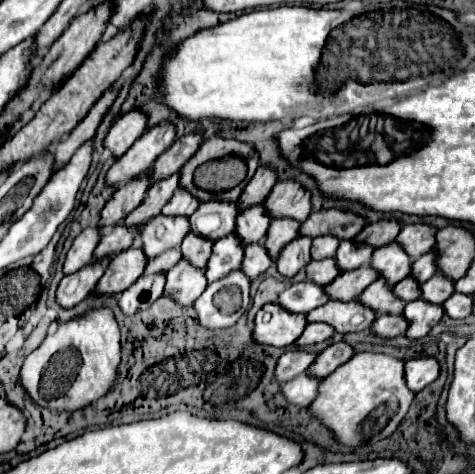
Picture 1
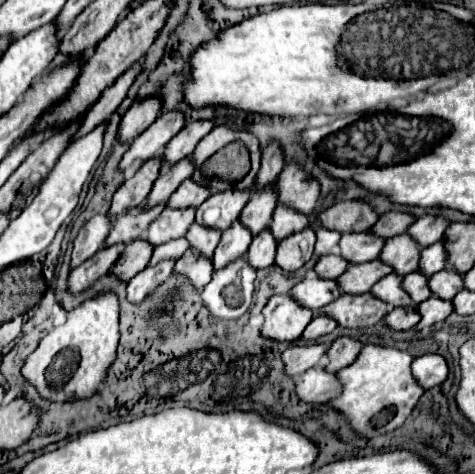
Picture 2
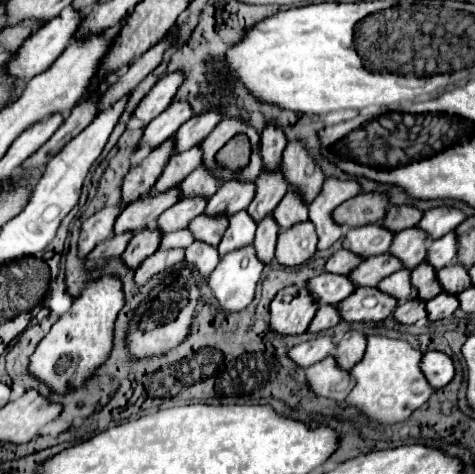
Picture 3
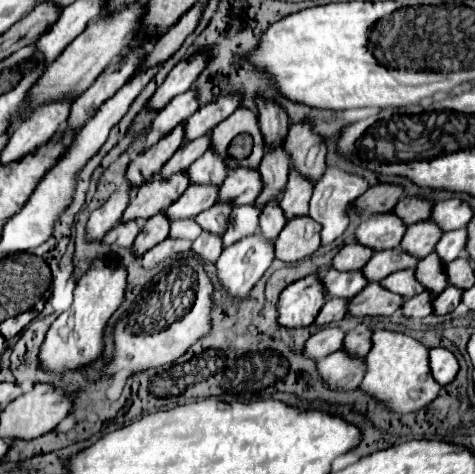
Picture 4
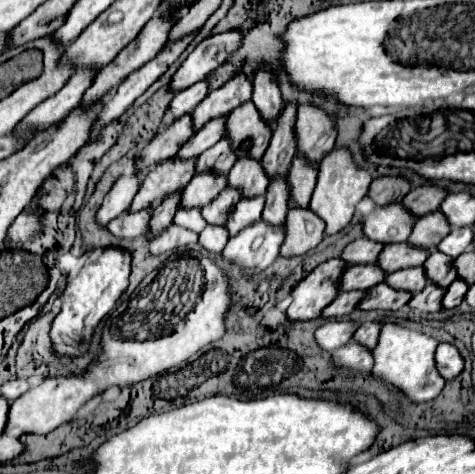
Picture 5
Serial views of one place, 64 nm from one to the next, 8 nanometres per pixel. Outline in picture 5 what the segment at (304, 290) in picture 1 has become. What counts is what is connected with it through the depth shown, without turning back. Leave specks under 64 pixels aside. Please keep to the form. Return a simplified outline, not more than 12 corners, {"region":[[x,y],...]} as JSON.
{"region":[[378,262],[342,274],[342,292],[368,290],[386,280]]}

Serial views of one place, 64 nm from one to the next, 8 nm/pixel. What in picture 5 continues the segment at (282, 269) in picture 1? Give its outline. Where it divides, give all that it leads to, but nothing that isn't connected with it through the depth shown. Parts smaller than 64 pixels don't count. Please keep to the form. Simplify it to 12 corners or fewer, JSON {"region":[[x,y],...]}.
{"region":[[290,208],[282,256],[316,248],[326,224],[310,208]]}

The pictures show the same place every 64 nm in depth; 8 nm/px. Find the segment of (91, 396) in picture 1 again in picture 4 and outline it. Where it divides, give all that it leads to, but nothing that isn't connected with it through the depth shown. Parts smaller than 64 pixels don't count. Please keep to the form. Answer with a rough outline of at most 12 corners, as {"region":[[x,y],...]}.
{"region":[[94,260],[50,326],[42,366],[76,370],[102,352],[126,268]]}

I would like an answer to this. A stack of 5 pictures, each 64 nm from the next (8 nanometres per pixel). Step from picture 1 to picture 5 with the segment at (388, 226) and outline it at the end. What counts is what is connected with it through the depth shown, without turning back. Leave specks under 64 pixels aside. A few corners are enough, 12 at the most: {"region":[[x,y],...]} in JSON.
{"region":[[436,184],[410,190],[404,196],[416,216],[440,208],[448,190]]}

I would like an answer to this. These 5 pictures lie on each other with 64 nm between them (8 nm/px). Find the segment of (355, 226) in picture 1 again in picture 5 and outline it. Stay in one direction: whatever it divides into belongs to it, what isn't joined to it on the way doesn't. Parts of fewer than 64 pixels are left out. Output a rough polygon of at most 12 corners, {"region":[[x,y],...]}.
{"region":[[378,176],[370,198],[378,204],[400,202],[410,192],[404,176]]}

